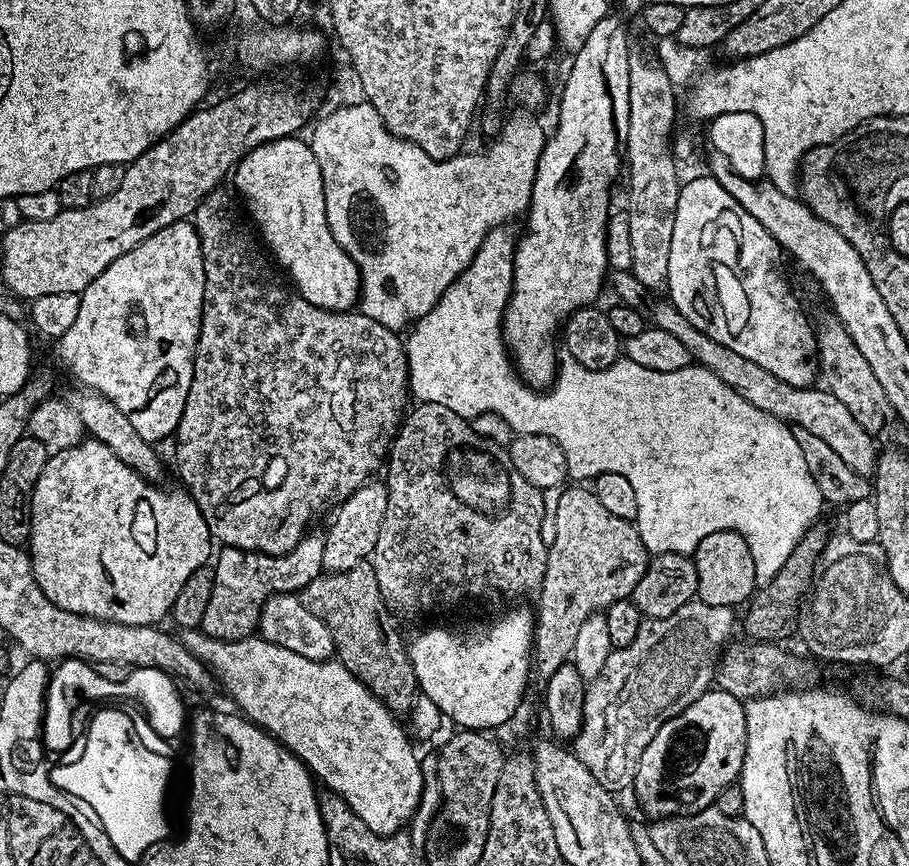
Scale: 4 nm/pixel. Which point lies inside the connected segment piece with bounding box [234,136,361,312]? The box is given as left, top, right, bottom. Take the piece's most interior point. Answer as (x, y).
(281, 181)

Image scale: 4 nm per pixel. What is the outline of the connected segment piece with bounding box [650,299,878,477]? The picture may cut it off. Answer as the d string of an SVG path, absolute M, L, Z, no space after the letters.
M667 299L660 300L653 306L650 320L655 327L674 334L675 338L686 346L691 359L699 367L710 370L715 376L722 378L722 382L726 382L726 386L742 394L742 398L750 402L750 406L758 406L758 410L784 421L785 424L822 438L822 442L826 442L826 446L830 446L830 450L834 450L834 454L838 454L838 458L842 458L842 462L846 462L850 470L866 477L871 477L875 473L877 441L869 432L862 430L862 426L858 426L854 414L850 414L850 410L846 410L846 406L842 406L842 402L838 402L834 394L820 386L795 388L774 378L774 374L762 370L758 362L750 362L750 358L742 358L742 354L734 354L734 350L722 346L722 342L714 342L709 336L702 334L702 330L693 326Z

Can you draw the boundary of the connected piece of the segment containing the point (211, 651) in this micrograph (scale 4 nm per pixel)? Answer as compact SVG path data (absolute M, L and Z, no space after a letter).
M188 630L183 633L182 643L195 654L200 660L207 663L209 669L218 679L224 683L224 688L240 703L239 711L243 713L247 719L254 724L259 724L261 728L270 736L275 736L283 747L289 748L295 756L307 766L308 771L313 777L329 792L335 792L350 806L350 810L364 823L365 829L369 833L378 836L395 836L401 831L400 828L415 812L420 808L420 799L423 796L423 778L420 769L420 756L418 752L412 749L413 741L410 739L409 733L399 724L397 717L392 709L380 701L370 689L367 688L358 678L354 678L354 674L350 674L350 670L346 670L346 666L339 660L333 658L326 661L311 660L310 658L302 658L302 654L294 654L290 650L286 650L282 646L272 644L270 641L261 638L259 635L253 634L244 640L219 640L218 638L210 638L205 632L199 630Z

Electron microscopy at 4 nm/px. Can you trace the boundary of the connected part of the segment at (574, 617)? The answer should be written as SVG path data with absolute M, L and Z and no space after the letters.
M595 491L576 492L572 497L564 496L557 502L556 533L550 536L546 574L538 589L540 601L534 604L532 682L537 689L544 689L556 670L571 659L582 622L586 622L586 618L598 610L609 608L614 602L629 599L635 586L646 574L649 561L650 553L642 542L639 528L631 520L610 514L610 510L598 502Z

